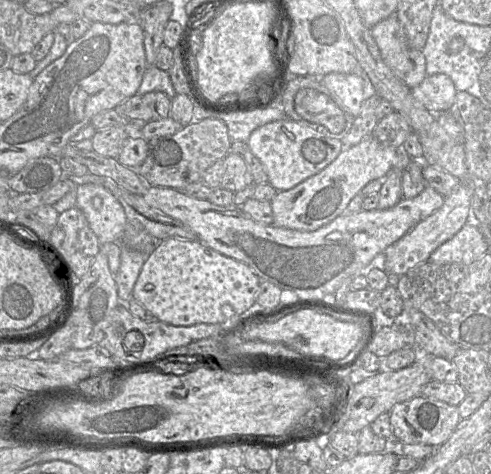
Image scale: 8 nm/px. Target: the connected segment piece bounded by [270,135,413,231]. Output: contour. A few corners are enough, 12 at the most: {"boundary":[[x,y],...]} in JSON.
{"boundary":[[373,135],[271,200],[274,225],[314,231],[413,159]]}

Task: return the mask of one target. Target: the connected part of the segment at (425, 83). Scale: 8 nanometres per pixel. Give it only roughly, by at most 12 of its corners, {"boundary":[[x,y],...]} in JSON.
{"boundary":[[443,73],[427,75],[414,98],[435,114],[451,111],[457,92]]}

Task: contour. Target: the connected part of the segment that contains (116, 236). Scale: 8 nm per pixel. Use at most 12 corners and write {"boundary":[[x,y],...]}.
{"boundary":[[104,187],[76,188],[100,246],[121,242],[127,218]]}

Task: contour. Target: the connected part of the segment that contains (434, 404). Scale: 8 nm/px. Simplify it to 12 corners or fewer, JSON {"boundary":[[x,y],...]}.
{"boundary":[[422,395],[395,404],[392,434],[442,445],[461,420],[456,406]]}

